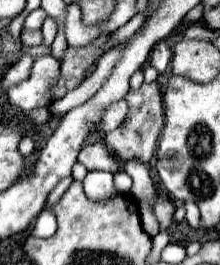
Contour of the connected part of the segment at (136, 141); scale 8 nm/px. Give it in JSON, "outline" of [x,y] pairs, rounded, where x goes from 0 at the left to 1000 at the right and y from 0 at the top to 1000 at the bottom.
{"outline":[[[718,309],[691,317],[645,317],[627,340],[591,340],[573,355],[573,385],[582,385],[582,445],[555,460],[545,483],[509,491],[482,506],[482,543],[491,558],[545,596],[545,604],[600,604],[627,596],[645,611],[682,611],[700,566],[709,566],[709,536],[718,513],[745,483],[745,400],[736,400],[736,347]]]}

